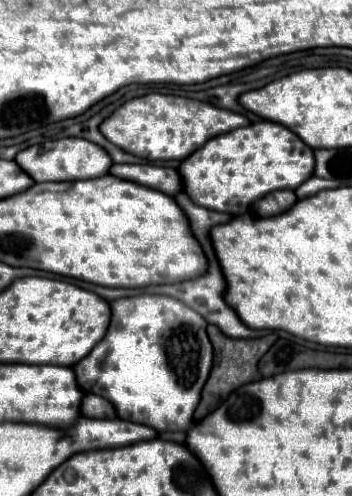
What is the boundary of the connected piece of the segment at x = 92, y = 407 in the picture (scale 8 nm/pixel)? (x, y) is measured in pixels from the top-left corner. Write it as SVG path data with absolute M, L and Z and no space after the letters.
M84 395L84 403L80 403L80 413L84 417L116 417L112 403L96 395Z

